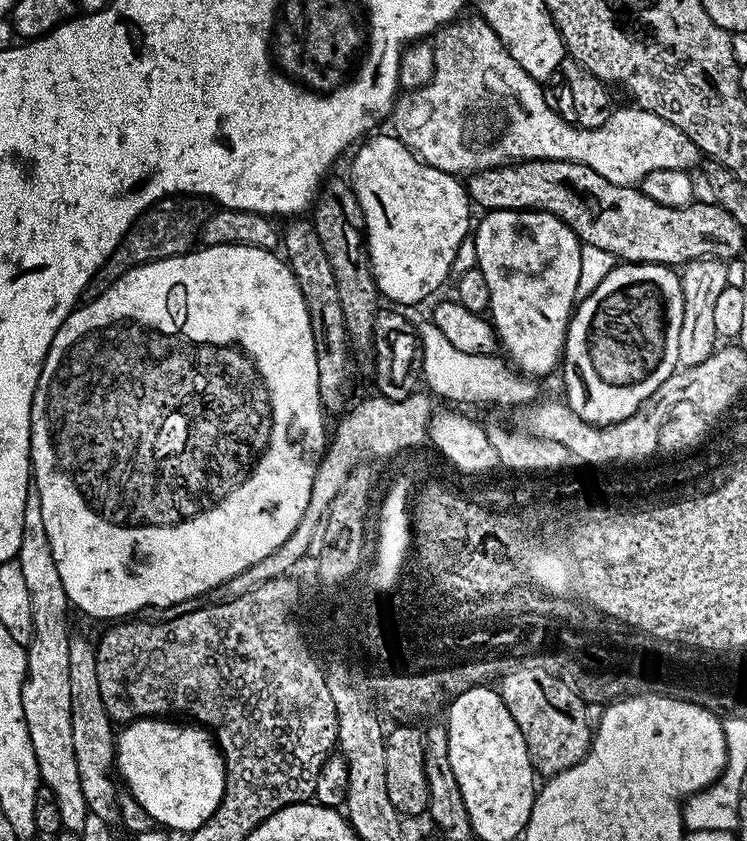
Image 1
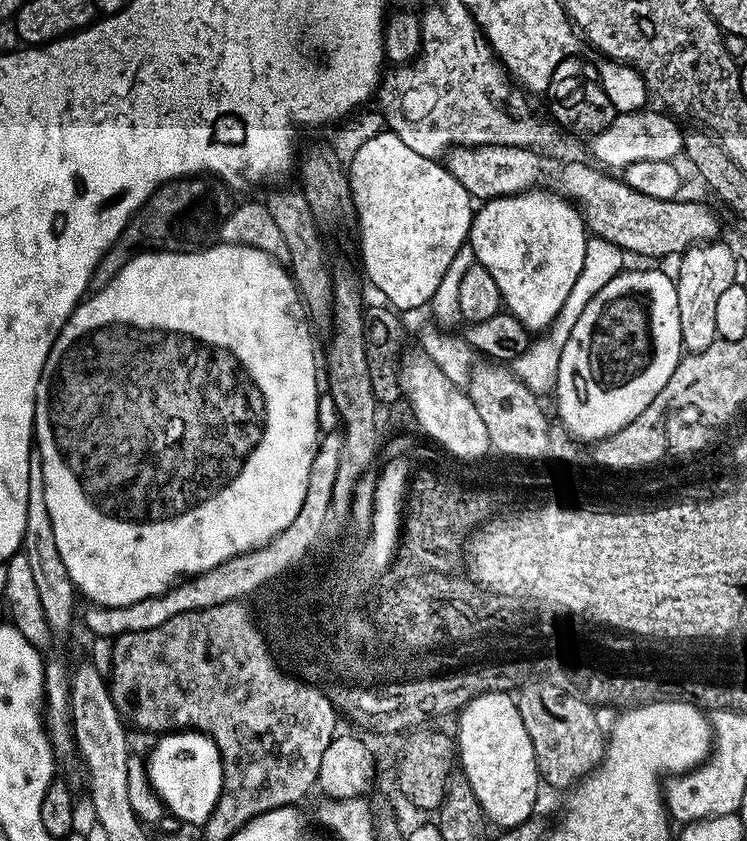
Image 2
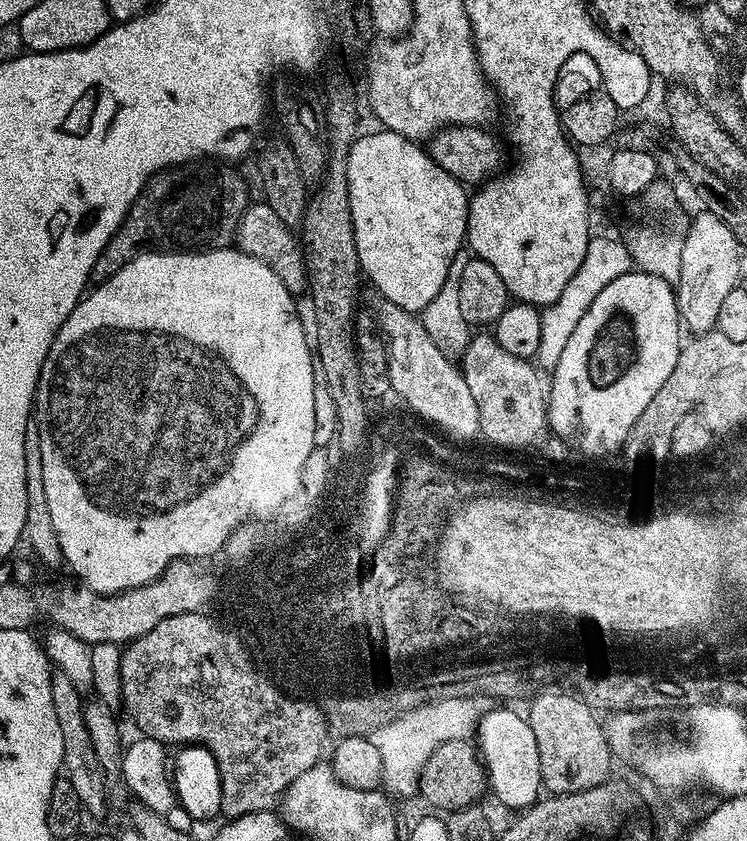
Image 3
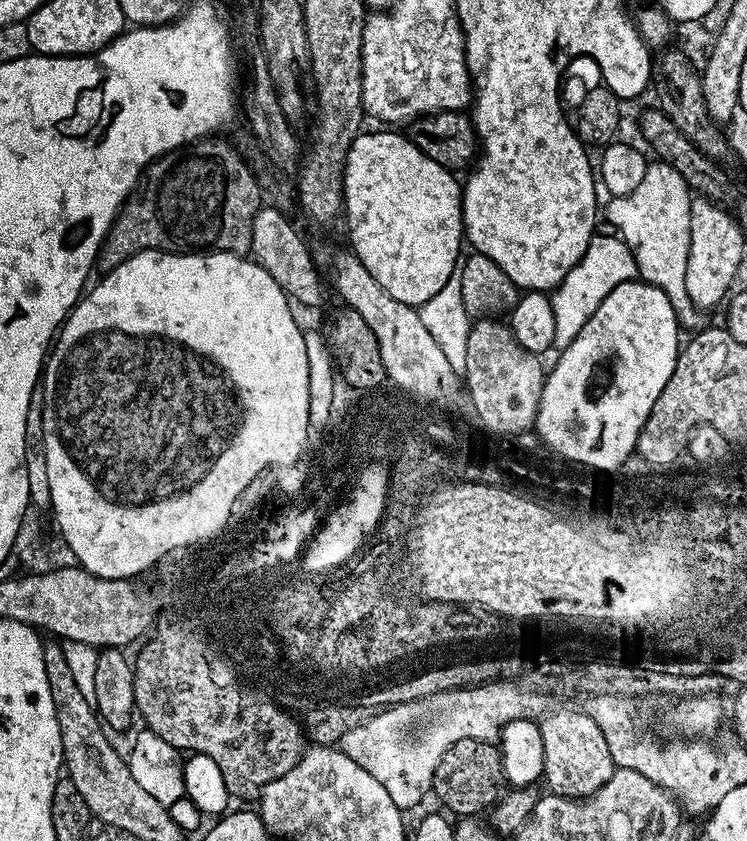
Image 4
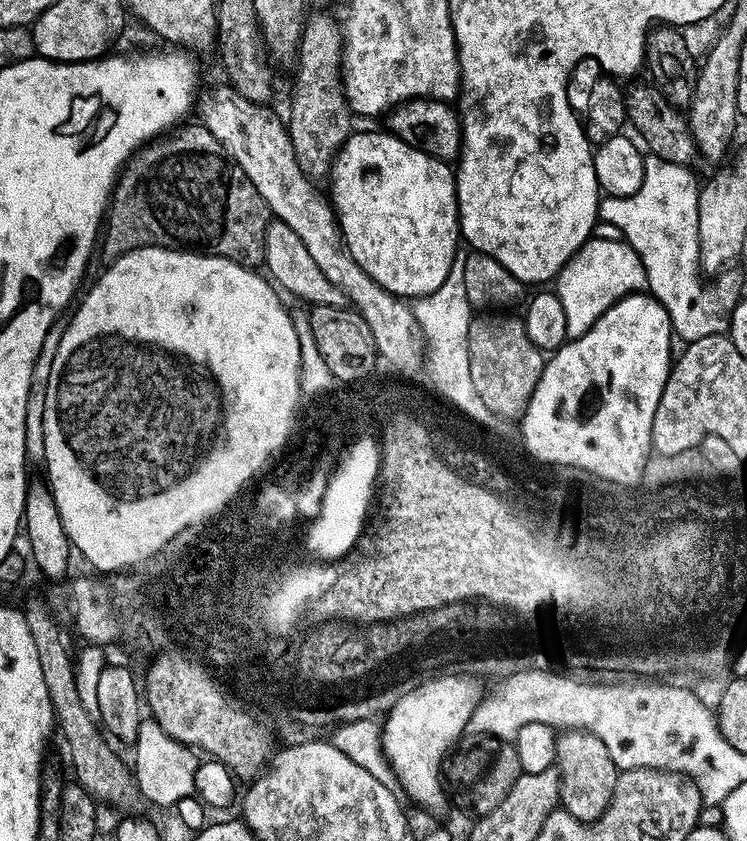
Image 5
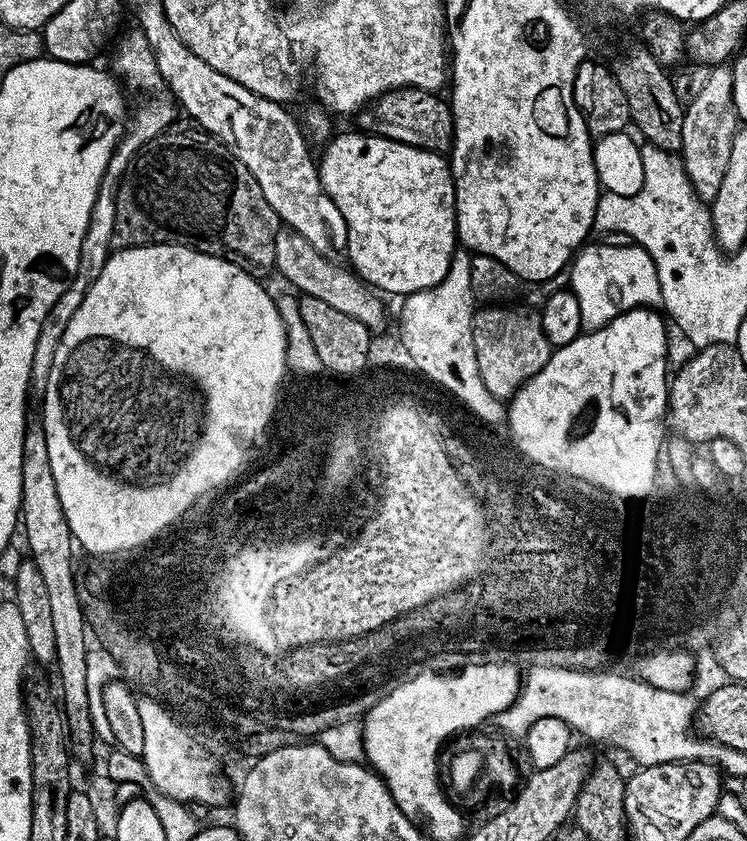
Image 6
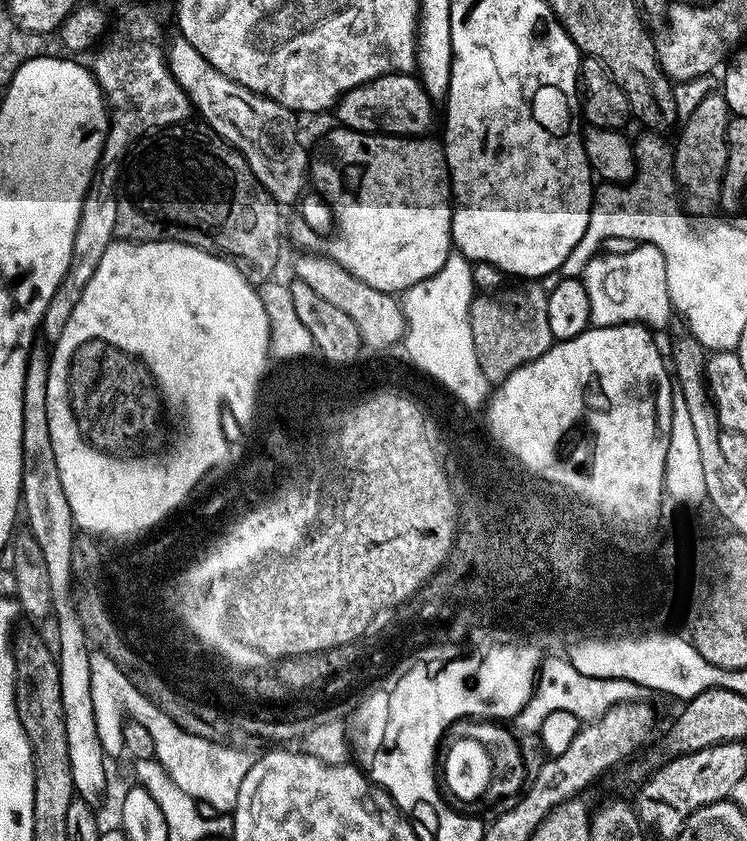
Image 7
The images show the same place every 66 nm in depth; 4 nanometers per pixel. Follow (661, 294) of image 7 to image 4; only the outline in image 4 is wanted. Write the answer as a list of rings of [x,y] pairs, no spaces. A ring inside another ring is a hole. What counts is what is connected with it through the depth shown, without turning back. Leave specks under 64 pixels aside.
[[[599,234],[593,235],[590,245],[586,248],[586,252],[582,258],[579,259],[578,265],[570,270],[559,287],[553,289],[550,299],[552,302],[552,309],[554,310],[554,340],[553,347],[557,351],[563,351],[566,346],[573,341],[582,326],[589,321],[591,314],[597,310],[598,306],[602,304],[602,299],[606,298],[614,288],[628,280],[637,277],[638,270],[634,262],[632,251],[626,246],[624,240],[621,240],[617,235],[615,236],[601,236]]]

